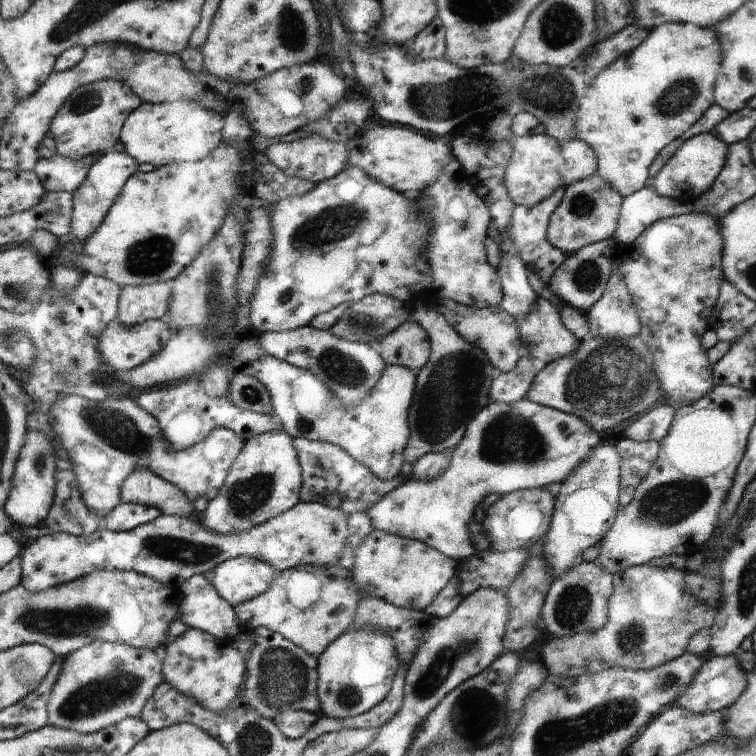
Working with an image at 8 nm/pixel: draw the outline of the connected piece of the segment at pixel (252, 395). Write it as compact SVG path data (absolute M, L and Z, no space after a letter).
M240 372L234 374L231 382L229 399L238 408L254 411L260 414L272 414L274 402L268 388L252 375Z

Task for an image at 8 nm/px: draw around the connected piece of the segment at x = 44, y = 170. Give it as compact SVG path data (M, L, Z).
M56 154L51 159L42 159L36 172L47 185L49 191L68 191L75 193L87 180L88 171L95 163L92 155L87 159L76 160Z

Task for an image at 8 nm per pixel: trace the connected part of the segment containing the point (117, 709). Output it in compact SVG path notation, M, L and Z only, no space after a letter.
M95 640L66 658L65 671L55 686L49 704L50 724L85 735L106 730L126 717L140 719L147 700L154 694L156 687L166 680L162 671L163 662L154 649Z

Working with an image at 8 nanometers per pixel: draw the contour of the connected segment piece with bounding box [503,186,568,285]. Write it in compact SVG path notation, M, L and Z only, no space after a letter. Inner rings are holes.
M558 188L552 196L538 203L534 207L525 207L516 205L511 214L511 223L507 228L503 229L505 234L513 242L512 251L516 252L518 256L528 265L530 271L535 271L538 276L548 285L554 271L566 260L568 256L562 249L552 246L547 239L547 226L549 225L549 218L553 210L560 204L564 194L564 188Z

